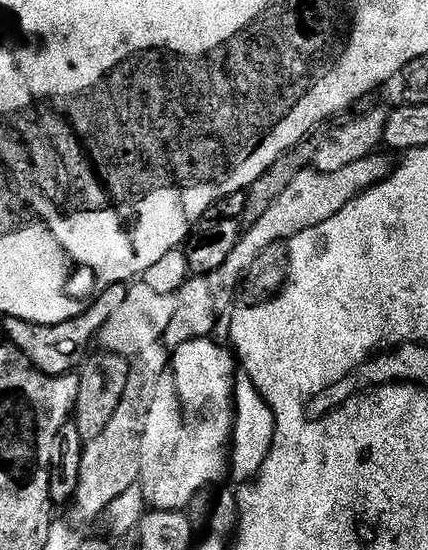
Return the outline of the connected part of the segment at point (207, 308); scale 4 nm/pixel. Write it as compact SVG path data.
M379 154L365 156L360 162L352 162L352 166L344 166L344 170L335 172L319 172L309 170L302 172L262 213L258 221L250 229L243 231L236 242L236 250L228 254L224 266L220 270L212 270L203 276L191 275L176 293L176 314L172 322L168 322L168 330L164 330L159 343L145 348L139 356L133 357L127 385L123 396L112 418L108 421L102 434L85 441L80 462L80 482L74 492L72 509L82 520L94 520L105 513L112 501L120 496L128 486L138 483L138 455L142 441L142 426L150 409L150 400L154 396L154 388L158 379L166 373L172 355L171 350L189 340L201 340L209 337L210 332L218 324L218 319L227 315L228 309L235 303L234 287L243 283L252 262L266 248L273 244L289 241L296 234L322 224L336 215L348 202L352 202L359 194L375 184L382 183L392 171L389 164Z

